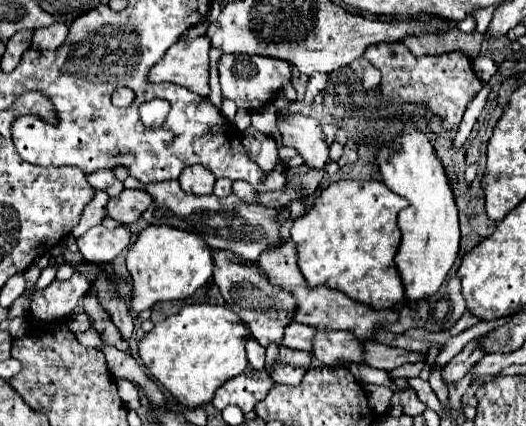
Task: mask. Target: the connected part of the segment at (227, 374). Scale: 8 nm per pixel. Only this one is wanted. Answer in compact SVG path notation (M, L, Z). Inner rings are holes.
M189 305L157 323L139 341L139 355L149 375L157 379L187 409L211 401L215 389L241 375L247 367L245 343L249 331L235 311L219 305Z

